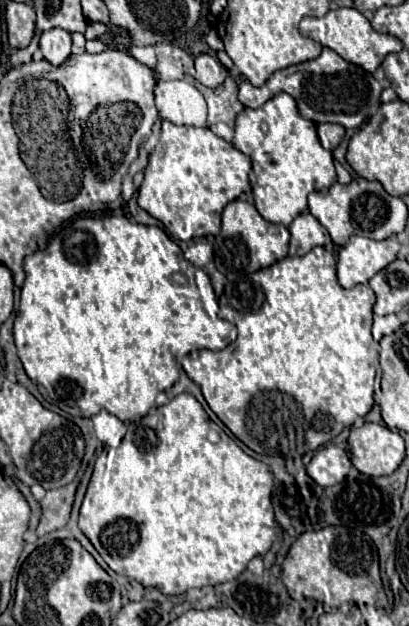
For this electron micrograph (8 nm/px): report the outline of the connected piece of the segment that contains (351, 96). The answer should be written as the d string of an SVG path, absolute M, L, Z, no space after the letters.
M325 47L317 59L275 71L261 87L253 87L249 81L243 81L239 85L239 101L245 107L255 109L277 93L289 93L297 101L299 113L305 119L313 123L339 123L345 129L353 129L361 127L363 121L369 119L371 113L379 107L381 91L383 85L373 77L373 73L345 61L333 49Z

